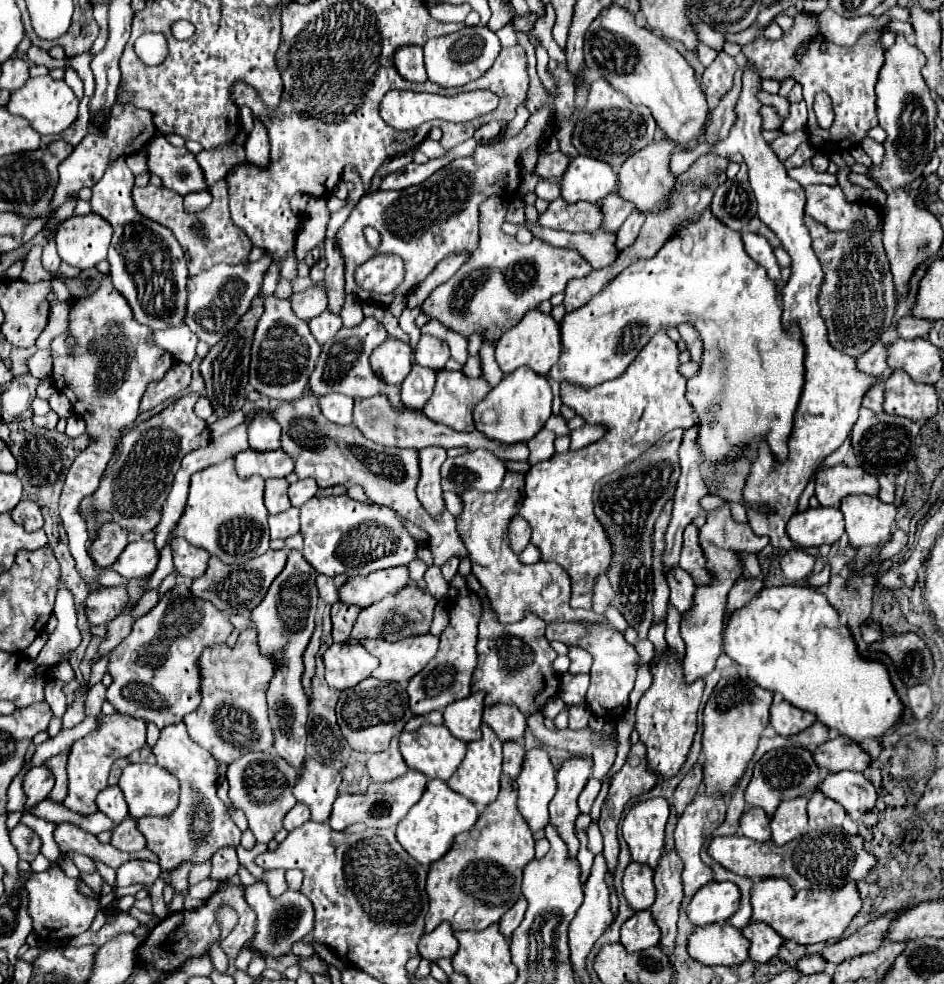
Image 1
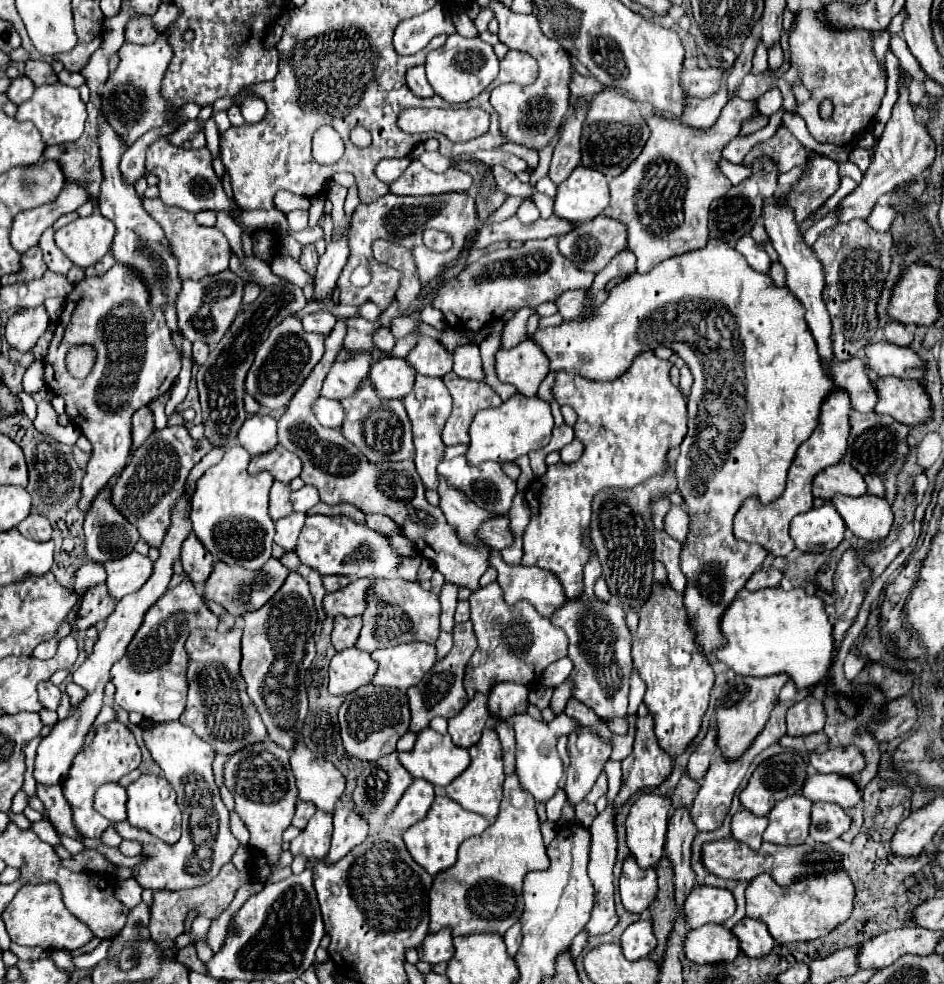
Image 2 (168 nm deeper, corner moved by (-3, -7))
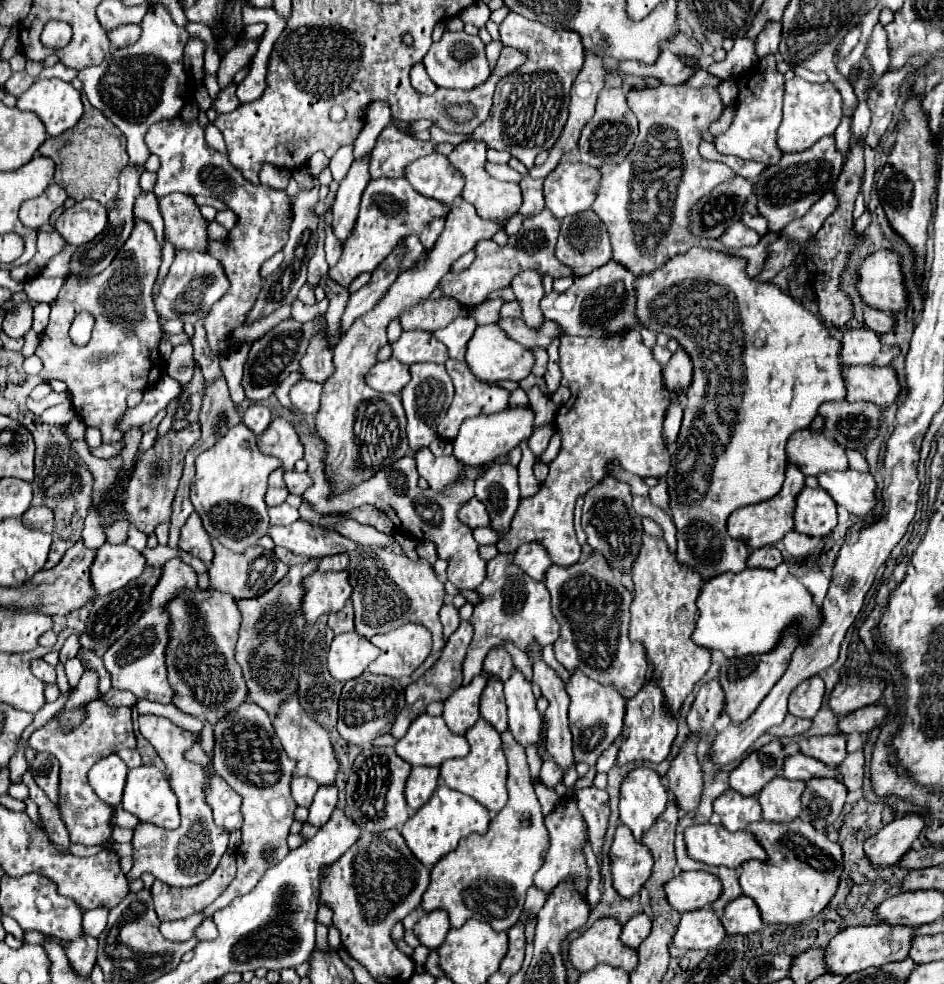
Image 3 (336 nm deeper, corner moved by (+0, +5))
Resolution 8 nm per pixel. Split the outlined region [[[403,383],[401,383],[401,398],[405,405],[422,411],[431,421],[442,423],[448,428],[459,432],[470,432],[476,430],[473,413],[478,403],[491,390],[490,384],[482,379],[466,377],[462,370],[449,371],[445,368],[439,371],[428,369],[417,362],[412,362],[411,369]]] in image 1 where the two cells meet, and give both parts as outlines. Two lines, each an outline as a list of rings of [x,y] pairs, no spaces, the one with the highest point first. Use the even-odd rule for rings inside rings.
[[[412,362],[411,369],[401,383],[401,398],[405,405],[421,411],[431,397],[435,385],[436,372],[417,362]]]
[[[443,368],[436,371],[436,380],[431,397],[428,398],[421,411],[435,423],[442,423],[448,428],[455,429],[455,431],[470,432],[476,430],[473,419],[475,407],[483,401],[491,388],[490,384],[482,379],[482,376],[478,378],[466,377],[462,370],[449,371]]]

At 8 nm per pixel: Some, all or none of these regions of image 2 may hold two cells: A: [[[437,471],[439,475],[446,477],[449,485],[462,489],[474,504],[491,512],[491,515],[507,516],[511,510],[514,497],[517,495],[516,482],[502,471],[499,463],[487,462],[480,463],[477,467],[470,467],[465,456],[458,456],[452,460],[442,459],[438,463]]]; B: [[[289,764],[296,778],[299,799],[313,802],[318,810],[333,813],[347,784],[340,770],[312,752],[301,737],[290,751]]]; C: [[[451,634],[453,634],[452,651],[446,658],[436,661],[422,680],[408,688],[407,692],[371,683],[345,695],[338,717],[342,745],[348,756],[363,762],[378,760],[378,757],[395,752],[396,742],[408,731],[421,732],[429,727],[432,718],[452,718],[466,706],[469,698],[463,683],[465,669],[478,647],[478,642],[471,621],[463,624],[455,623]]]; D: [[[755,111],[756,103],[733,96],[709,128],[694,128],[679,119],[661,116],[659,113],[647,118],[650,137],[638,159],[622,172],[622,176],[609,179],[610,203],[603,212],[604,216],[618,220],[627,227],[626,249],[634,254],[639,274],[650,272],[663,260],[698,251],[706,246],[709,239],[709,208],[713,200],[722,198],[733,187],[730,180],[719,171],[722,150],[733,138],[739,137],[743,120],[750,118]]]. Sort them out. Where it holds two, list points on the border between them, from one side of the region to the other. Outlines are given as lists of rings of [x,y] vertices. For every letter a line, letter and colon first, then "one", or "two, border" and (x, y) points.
A: one
B: one
C: two, border (406, 692), (410, 712), (409, 730)
D: one

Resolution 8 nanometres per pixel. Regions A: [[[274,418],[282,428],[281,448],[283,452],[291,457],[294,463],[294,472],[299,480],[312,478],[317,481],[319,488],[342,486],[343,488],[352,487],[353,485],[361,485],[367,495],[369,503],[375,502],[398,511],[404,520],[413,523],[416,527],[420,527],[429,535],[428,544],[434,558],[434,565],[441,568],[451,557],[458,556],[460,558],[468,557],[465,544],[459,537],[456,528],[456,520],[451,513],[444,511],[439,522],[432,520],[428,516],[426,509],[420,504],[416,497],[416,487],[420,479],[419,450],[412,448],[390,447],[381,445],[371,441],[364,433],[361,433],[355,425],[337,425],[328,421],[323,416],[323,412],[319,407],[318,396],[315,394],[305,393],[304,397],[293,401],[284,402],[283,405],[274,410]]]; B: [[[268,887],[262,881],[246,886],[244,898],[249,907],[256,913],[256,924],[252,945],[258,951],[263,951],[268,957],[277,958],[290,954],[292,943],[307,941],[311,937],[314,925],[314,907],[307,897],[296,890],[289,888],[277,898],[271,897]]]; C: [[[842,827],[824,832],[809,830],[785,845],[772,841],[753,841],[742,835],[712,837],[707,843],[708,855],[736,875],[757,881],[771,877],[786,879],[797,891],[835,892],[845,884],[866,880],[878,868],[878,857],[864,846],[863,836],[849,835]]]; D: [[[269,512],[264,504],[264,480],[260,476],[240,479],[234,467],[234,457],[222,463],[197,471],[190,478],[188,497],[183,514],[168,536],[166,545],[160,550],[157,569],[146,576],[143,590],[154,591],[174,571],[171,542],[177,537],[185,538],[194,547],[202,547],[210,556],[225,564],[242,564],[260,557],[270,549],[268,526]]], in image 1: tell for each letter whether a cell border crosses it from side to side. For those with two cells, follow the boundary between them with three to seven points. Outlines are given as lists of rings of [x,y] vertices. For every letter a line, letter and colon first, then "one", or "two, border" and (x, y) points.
A: one
B: one
C: one
D: one

